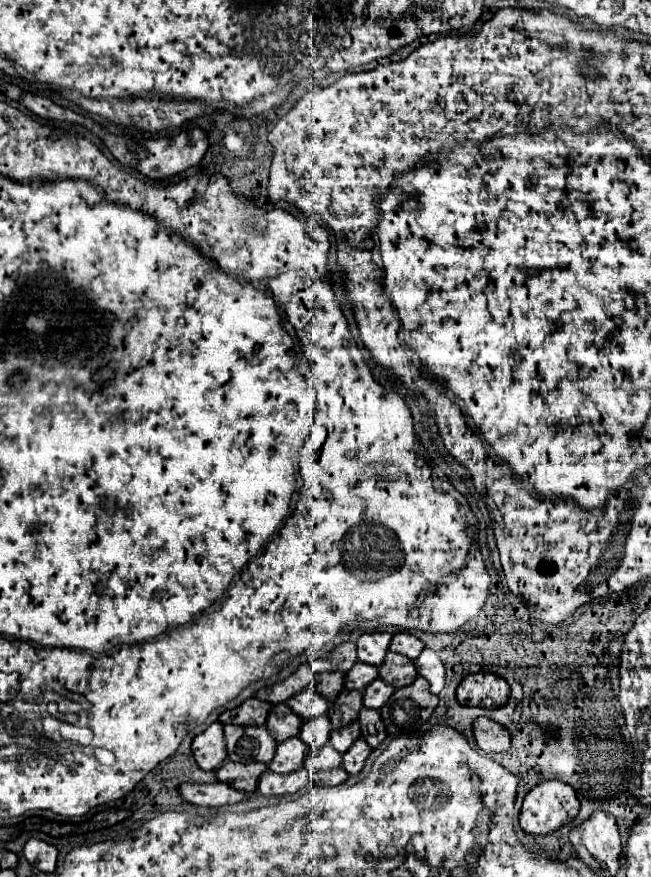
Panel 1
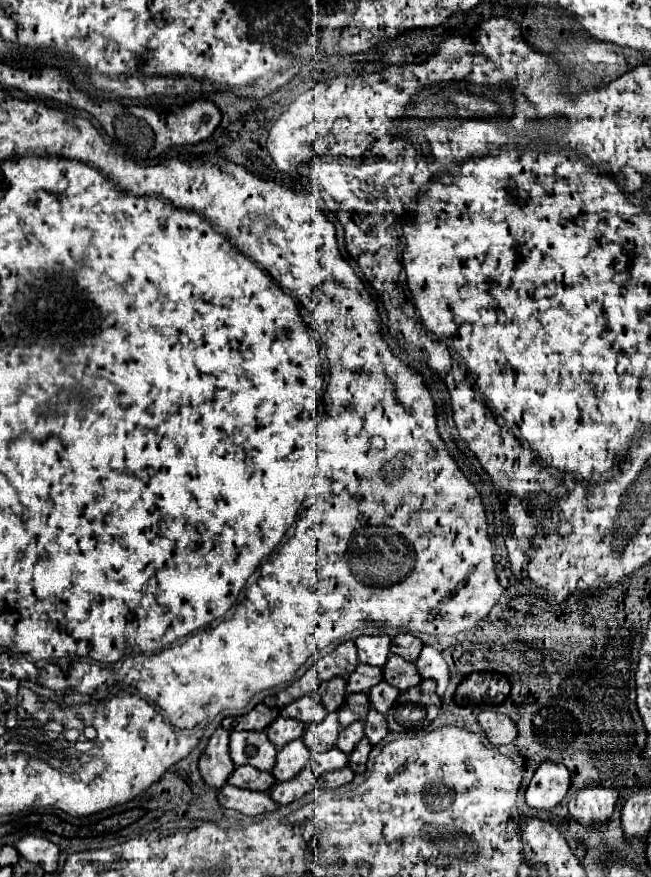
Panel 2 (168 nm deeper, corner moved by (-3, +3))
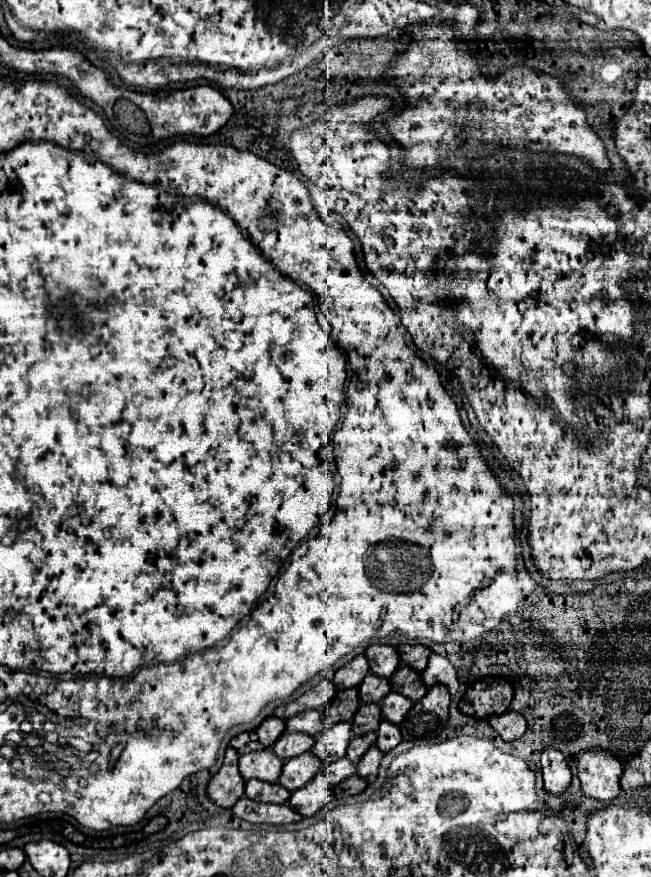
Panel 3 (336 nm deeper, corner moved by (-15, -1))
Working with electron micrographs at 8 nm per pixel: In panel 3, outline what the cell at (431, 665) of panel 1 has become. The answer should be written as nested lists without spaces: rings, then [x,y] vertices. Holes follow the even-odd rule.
[[[432,652],[430,654],[430,660],[428,660],[428,666],[426,670],[422,672],[422,680],[424,684],[430,688],[434,684],[444,684],[450,692],[450,696],[454,696],[458,692],[458,674],[454,670],[454,666],[450,664],[448,658]]]

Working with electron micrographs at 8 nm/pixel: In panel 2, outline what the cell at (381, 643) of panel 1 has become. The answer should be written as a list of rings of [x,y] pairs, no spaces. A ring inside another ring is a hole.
[[[358,636],[356,648],[358,648],[358,660],[362,664],[382,668],[390,654],[390,638],[388,636]]]

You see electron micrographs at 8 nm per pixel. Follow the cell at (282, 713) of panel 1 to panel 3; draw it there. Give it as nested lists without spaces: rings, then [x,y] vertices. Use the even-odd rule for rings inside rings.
[[[284,732],[276,744],[274,744],[274,750],[278,752],[278,756],[282,760],[288,760],[288,758],[294,758],[306,750],[312,750],[312,744],[314,744],[314,736],[310,734],[302,734],[302,732]]]

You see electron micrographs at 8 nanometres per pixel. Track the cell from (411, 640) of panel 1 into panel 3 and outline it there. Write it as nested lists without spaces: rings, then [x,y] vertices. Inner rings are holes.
[[[402,644],[398,646],[398,654],[400,654],[400,660],[402,664],[408,664],[410,668],[416,668],[416,672],[422,672],[428,664],[428,656],[430,656],[430,648],[428,646],[422,646],[422,644]]]

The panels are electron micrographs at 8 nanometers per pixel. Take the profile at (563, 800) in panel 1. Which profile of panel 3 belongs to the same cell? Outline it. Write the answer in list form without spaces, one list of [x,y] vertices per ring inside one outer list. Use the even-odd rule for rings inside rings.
[[[552,748],[542,752],[542,774],[544,774],[544,790],[552,796],[560,796],[570,788],[572,772],[562,752]]]

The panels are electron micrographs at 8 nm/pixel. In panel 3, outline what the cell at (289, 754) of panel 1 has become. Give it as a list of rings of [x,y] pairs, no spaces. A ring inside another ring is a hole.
[[[308,750],[308,752],[304,752],[304,754],[296,756],[296,758],[286,760],[286,764],[284,764],[284,768],[282,768],[282,776],[280,776],[278,782],[280,782],[286,790],[294,792],[294,790],[298,790],[300,786],[304,786],[306,782],[310,782],[312,776],[320,770],[320,766],[322,766],[320,758],[316,758],[316,754],[314,754],[312,750]]]

